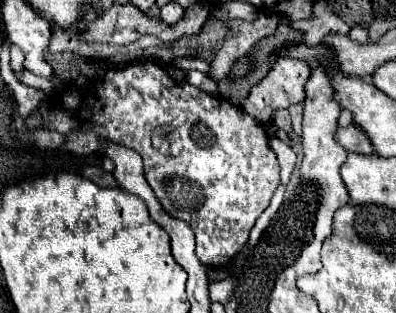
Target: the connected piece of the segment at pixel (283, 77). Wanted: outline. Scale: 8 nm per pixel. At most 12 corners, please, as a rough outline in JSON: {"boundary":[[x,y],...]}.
{"boundary":[[277,59],[243,109],[264,124],[301,103],[311,67]]}

